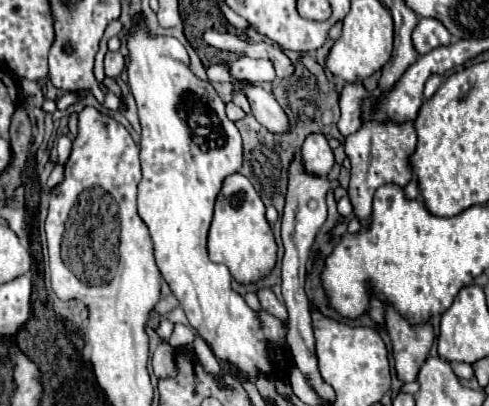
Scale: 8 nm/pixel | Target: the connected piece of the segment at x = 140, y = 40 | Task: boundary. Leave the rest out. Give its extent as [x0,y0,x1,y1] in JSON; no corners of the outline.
[128,26,286,376]

